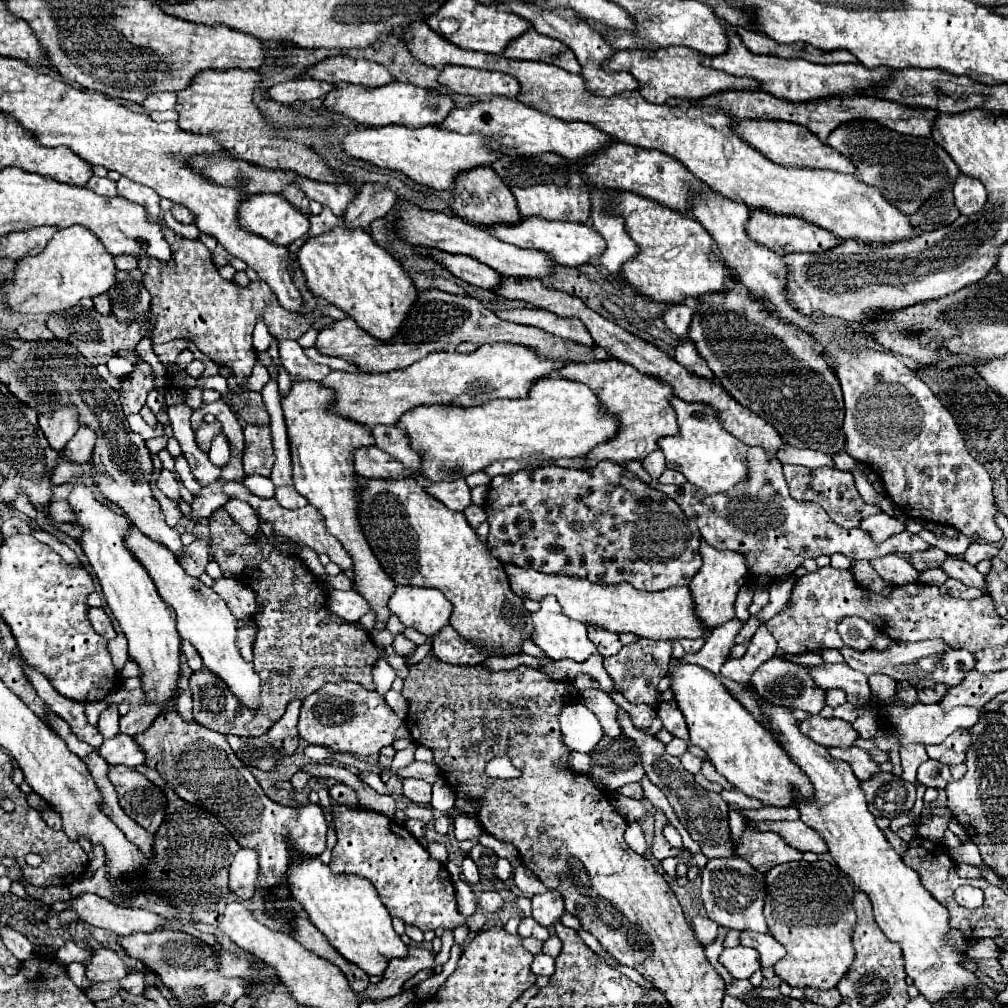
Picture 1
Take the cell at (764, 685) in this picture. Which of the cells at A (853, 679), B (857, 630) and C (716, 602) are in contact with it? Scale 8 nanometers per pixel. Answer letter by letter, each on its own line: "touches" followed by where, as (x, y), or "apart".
A: touches (814, 681)
B: apart
C: apart

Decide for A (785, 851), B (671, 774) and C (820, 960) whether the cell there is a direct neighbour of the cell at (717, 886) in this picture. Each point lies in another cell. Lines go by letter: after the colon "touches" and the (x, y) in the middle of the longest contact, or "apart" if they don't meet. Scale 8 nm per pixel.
A: touches (751, 865)
B: touches (723, 857)
C: touches (764, 903)

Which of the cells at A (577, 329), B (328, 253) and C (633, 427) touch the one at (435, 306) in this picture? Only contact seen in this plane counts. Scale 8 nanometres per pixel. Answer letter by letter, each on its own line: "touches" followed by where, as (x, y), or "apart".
A: touches (543, 330)
B: touches (392, 334)
C: touches (587, 361)

